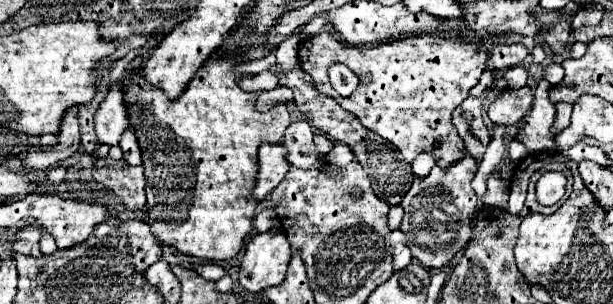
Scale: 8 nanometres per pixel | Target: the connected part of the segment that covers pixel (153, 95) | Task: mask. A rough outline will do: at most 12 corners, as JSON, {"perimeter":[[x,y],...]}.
{"perimeter":[[211,55],[177,101],[125,89],[145,219],[183,255],[233,259],[253,231],[257,149],[255,109]]}

